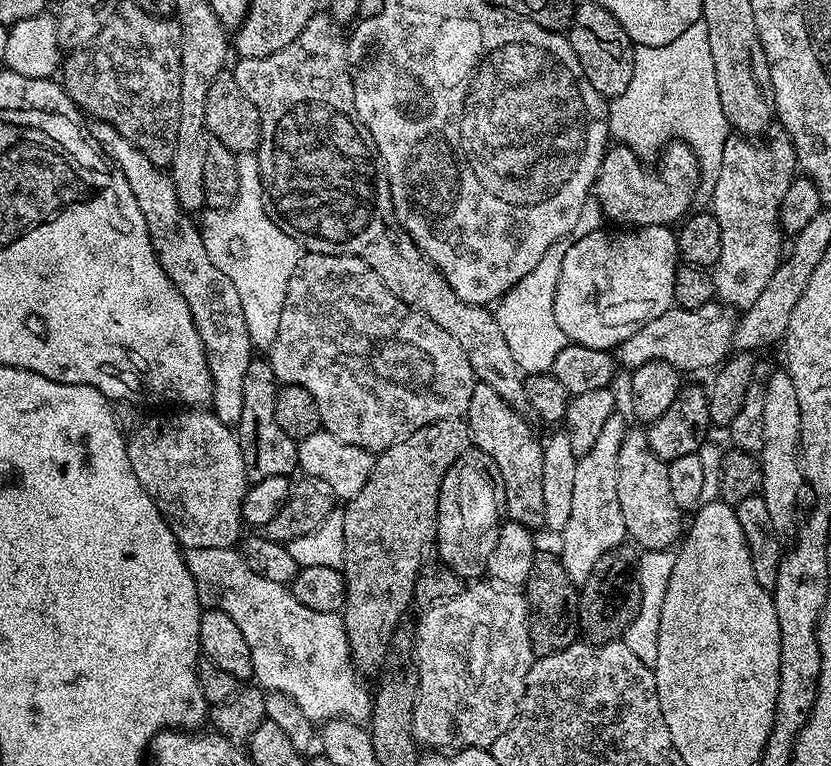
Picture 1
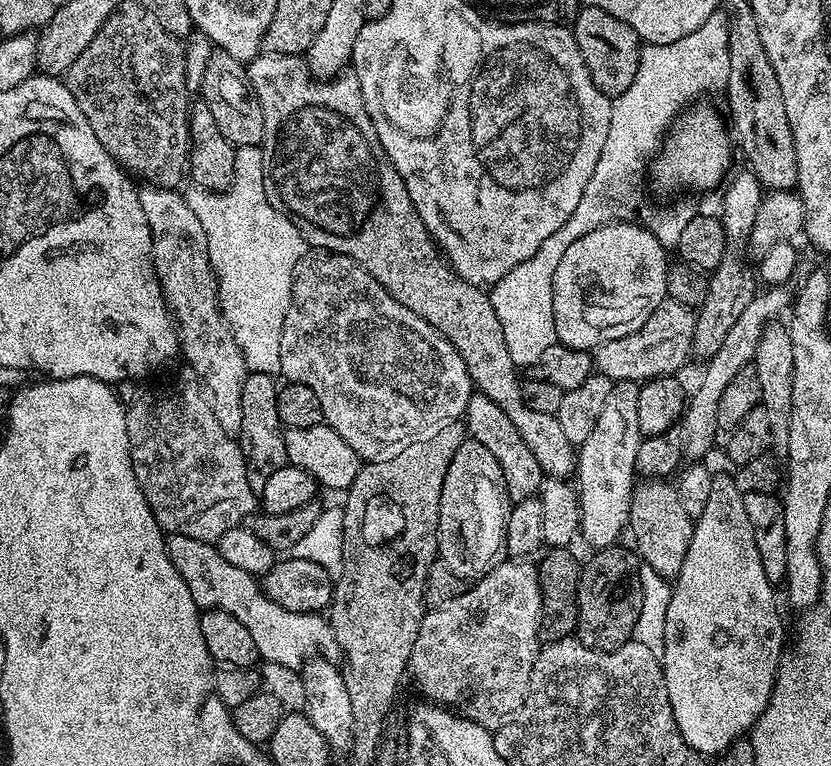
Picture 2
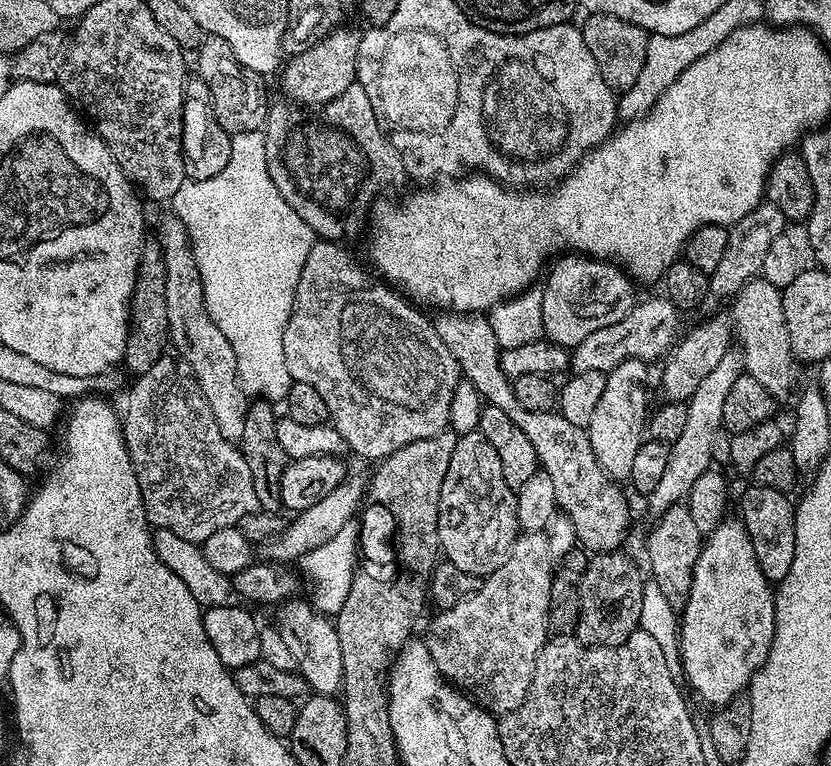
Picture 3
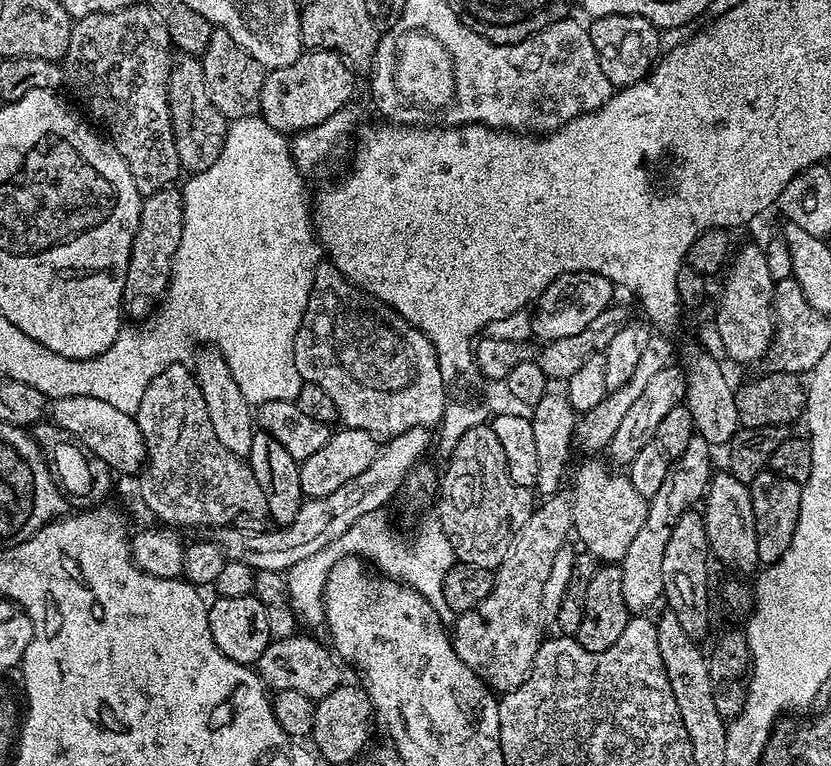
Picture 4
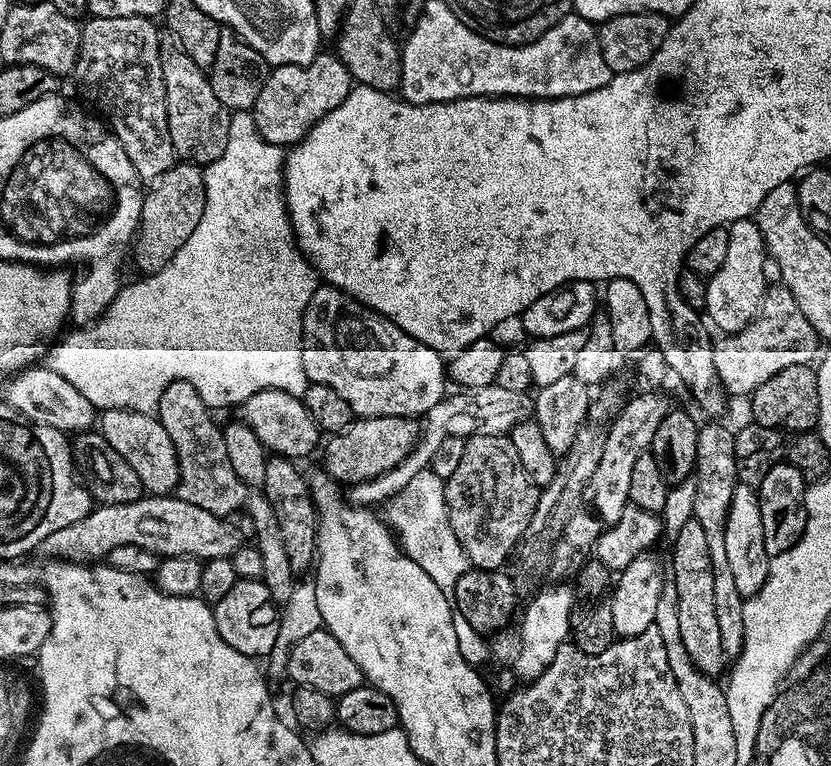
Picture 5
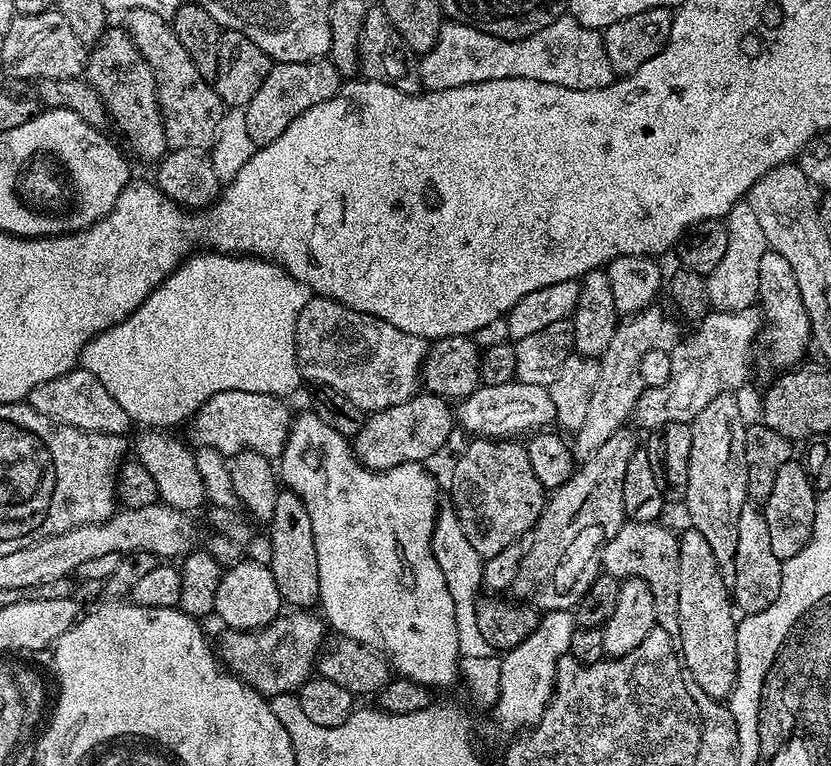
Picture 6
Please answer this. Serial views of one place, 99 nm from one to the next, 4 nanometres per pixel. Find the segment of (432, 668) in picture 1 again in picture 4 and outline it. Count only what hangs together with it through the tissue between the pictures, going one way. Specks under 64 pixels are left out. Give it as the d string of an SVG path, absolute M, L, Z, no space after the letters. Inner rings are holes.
M567 495L547 497L544 505L533 507L526 526L510 542L506 558L494 569L492 589L478 606L455 617L456 629L451 629L452 648L474 670L493 692L513 692L530 674L534 658L540 649L540 623L546 620L542 590L550 578L550 566L562 546L573 535L572 502Z

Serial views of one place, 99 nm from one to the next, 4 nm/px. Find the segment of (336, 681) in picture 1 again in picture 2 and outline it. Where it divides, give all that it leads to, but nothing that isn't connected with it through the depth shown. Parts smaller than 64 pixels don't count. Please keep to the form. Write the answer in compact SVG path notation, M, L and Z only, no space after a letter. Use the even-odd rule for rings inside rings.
M171 534L166 539L166 550L170 562L174 562L174 570L182 574L182 582L186 582L186 590L190 590L190 598L194 598L197 608L217 608L226 610L226 614L234 614L254 638L256 654L261 661L300 670L309 657L319 653L316 652L319 648L333 643L331 627L323 615L285 610L278 602L270 602L261 581L239 566L226 562L215 543L186 538L186 534Z

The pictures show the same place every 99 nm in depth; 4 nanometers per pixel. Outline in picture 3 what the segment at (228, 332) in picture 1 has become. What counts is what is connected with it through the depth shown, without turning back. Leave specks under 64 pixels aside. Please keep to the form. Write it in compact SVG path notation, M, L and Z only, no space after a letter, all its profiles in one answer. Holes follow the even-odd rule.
M168 214L161 222L158 243L166 266L166 313L169 318L168 335L171 347L176 347L173 348L175 355L190 362L194 378L198 378L198 386L202 386L202 398L210 402L210 410L214 414L214 422L218 422L222 438L238 442L242 438L242 430L246 427L246 410L250 398L240 384L238 358L234 358L234 346L230 346L226 334L222 334L218 326L214 326L214 318L210 318L206 310L202 278L194 262L192 243L186 226L182 226L175 214Z

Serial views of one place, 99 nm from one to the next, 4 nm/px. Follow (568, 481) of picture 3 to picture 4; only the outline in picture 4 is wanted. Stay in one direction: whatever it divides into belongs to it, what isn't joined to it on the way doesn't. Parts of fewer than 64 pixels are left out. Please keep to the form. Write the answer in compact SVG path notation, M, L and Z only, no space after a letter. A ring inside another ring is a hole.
M584 458L576 468L576 477L572 480L572 527L575 539L580 539L583 551L596 556L600 562L619 562L624 559L630 542L634 542L642 522L646 522L649 497L638 494L630 486L627 475L620 476L600 458Z

